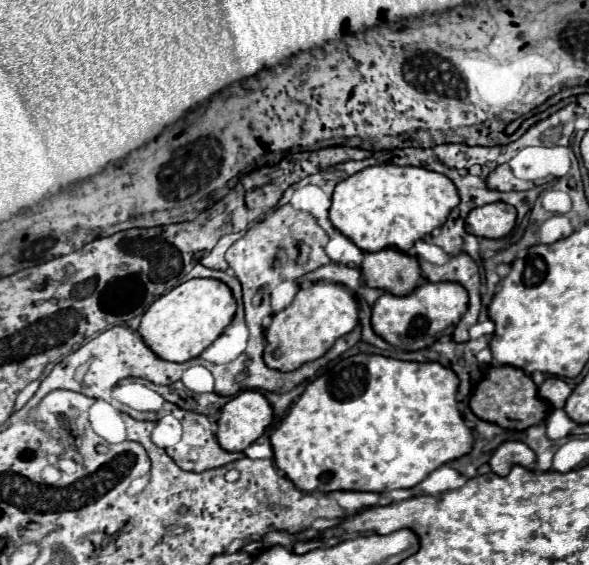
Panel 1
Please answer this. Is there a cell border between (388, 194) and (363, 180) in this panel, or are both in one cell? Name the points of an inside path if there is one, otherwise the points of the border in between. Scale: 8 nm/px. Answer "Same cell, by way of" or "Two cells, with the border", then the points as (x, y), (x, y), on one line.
Same cell, by way of (384, 176)

